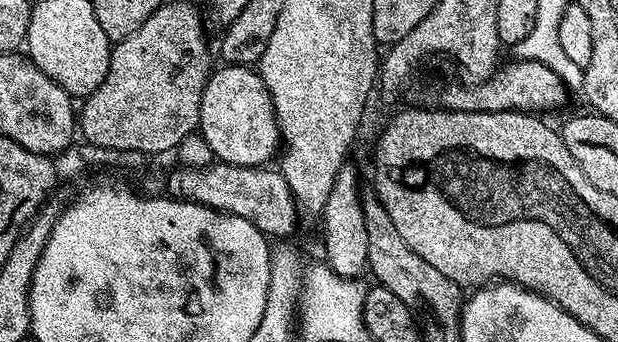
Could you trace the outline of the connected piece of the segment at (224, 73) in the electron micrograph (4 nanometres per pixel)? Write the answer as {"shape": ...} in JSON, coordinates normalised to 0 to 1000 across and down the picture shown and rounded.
{"shape":[[[392,187],[354,193],[335,228],[335,249],[325,287],[320,395],[338,415],[338,439],[350,471],[380,480],[387,491],[417,491],[430,482],[439,453],[443,459],[455,433],[451,360],[445,354],[442,298],[435,287],[426,231],[411,196]]]}

